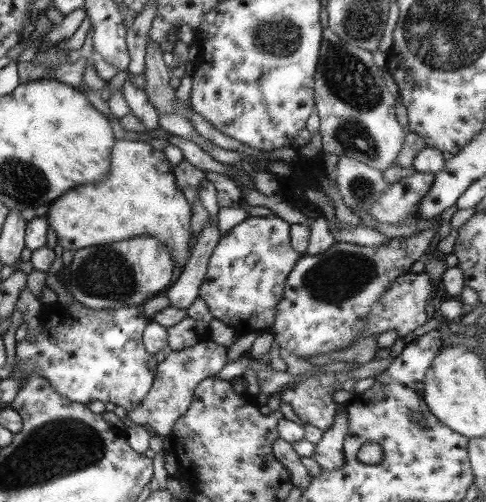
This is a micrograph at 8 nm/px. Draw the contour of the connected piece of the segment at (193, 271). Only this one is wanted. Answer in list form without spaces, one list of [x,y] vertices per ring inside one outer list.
[[[210,219],[208,224],[198,232],[196,242],[191,246],[187,263],[164,291],[171,307],[187,309],[196,300],[200,283],[204,280],[203,276],[207,271],[209,256],[220,235],[217,226],[214,226]]]

